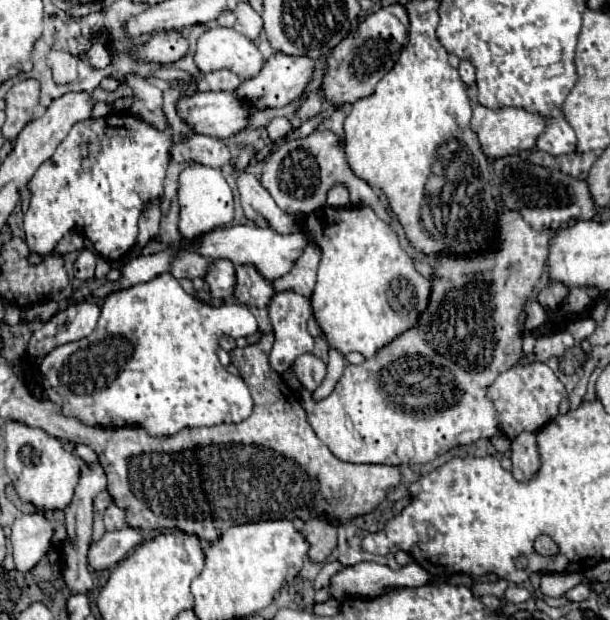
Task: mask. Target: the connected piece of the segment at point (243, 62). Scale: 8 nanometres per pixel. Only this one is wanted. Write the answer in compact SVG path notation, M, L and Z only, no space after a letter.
M213 26L197 40L195 66L203 74L227 68L243 80L253 78L261 70L263 58L259 48L239 32L233 32L233 28Z

